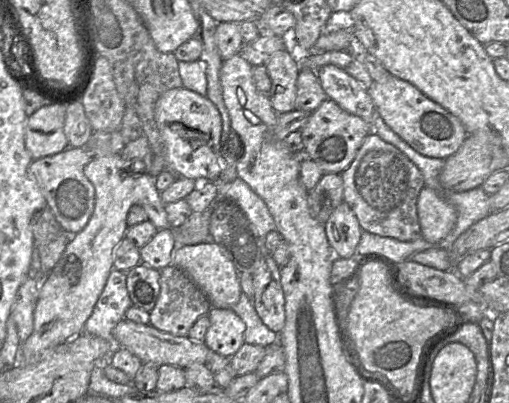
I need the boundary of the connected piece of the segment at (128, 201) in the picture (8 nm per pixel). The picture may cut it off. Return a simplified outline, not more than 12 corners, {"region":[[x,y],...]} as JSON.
{"region":[[92,157],[86,226],[40,276],[19,366],[84,332],[133,205],[172,229],[151,174]]}

